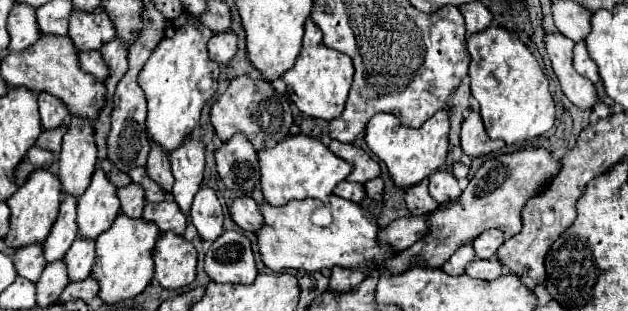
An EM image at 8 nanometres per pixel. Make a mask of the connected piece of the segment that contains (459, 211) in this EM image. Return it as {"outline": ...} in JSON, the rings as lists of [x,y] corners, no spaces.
{"outline":[[[525,148],[513,154],[489,156],[457,200],[441,204],[435,212],[431,212],[431,216],[405,216],[381,230],[379,240],[391,244],[397,252],[401,252],[395,260],[389,262],[389,268],[393,272],[401,272],[415,262],[441,268],[453,252],[457,252],[463,244],[473,242],[485,230],[499,228],[503,230],[505,238],[519,234],[523,206],[529,198],[537,196],[553,180],[553,176],[557,176],[561,168],[559,164],[561,160],[555,158],[547,148]]]}

